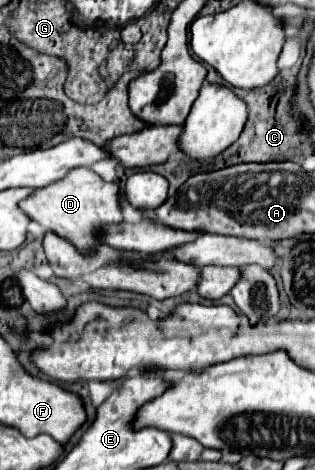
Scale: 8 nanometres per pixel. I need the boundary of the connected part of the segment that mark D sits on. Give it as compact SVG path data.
M82 167L70 171L62 181L36 189L20 207L32 221L38 221L44 229L68 239L82 253L94 253L96 245L100 245L102 227L124 221L118 183L106 183L100 175Z

